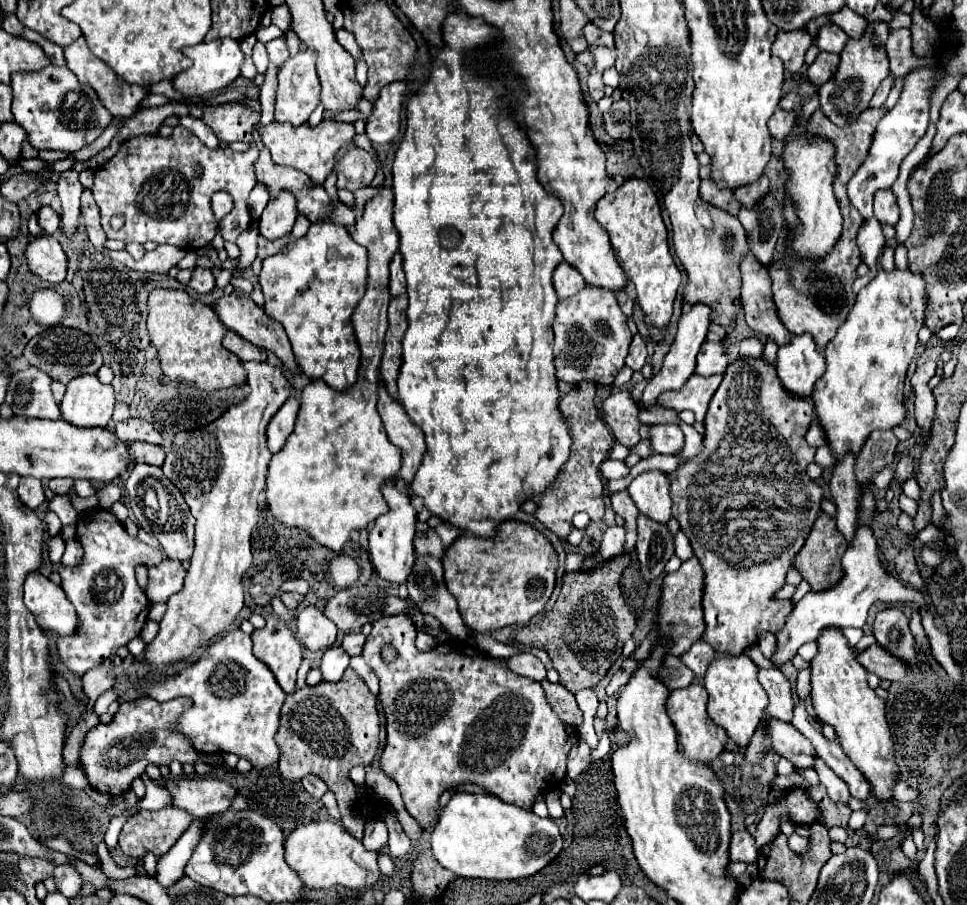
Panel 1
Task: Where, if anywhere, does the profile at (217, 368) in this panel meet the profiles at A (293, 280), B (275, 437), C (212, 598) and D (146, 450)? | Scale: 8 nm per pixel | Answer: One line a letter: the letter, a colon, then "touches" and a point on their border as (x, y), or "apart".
A: apart
B: apart
C: touches (246, 373)
D: apart

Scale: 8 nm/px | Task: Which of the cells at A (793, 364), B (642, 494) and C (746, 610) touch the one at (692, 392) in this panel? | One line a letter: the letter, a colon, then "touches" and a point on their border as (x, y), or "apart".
A: apart
B: apart
C: touches (711, 397)

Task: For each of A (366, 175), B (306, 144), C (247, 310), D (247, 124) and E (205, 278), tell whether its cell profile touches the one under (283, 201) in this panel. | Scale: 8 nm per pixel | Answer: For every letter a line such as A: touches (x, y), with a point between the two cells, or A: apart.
A: apart
B: apart
C: apart
D: apart
E: apart

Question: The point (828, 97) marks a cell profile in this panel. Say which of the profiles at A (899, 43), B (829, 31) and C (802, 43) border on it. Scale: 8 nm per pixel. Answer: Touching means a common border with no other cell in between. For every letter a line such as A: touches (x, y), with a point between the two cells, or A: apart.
A: touches (885, 51)
B: touches (843, 47)
C: apart

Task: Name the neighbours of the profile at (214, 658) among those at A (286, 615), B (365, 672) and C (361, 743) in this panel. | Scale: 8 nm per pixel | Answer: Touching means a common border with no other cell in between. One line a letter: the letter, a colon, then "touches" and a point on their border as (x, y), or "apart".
A: apart
B: apart
C: touches (277, 729)

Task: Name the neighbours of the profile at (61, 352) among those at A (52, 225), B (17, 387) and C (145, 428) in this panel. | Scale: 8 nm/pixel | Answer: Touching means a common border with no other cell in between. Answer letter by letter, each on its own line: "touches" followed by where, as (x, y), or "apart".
A: apart
B: touches (43, 371)
C: apart

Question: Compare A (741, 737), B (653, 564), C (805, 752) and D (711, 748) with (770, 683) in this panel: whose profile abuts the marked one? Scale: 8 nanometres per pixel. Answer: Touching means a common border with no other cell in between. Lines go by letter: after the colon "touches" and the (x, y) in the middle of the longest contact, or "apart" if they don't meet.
A: touches (764, 691)
B: apart
C: touches (778, 720)
D: apart

